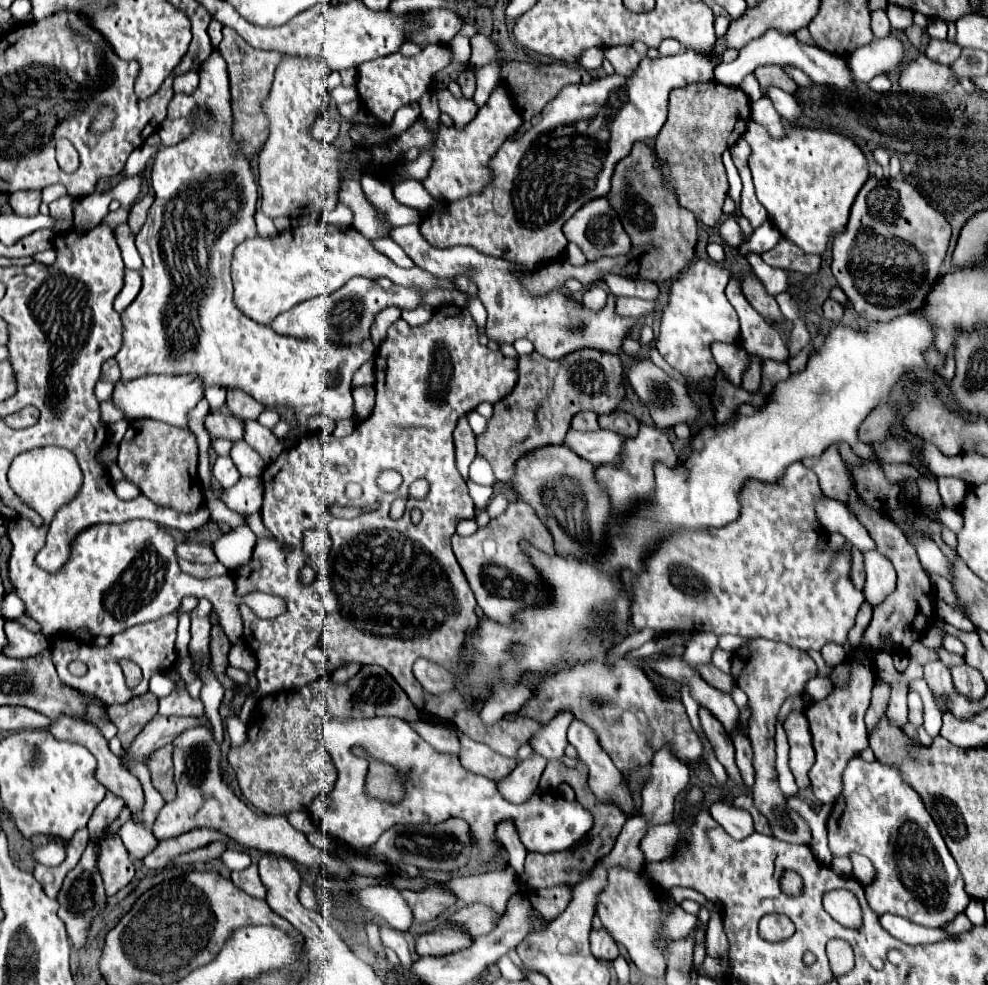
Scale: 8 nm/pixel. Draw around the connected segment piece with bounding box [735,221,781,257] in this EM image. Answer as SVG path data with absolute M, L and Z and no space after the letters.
M765 221L759 229L753 231L751 239L743 245L739 245L735 249L735 255L737 257L747 257L749 253L765 253L769 251L771 247L775 247L775 243L781 239L781 235L775 231L775 227L771 227L771 221Z

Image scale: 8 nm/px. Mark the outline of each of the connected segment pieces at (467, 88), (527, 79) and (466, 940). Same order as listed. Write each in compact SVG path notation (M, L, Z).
M465 69L461 75L459 75L459 85L461 85L461 93L465 99L471 99L473 93L475 93L475 73L473 69Z
M507 63L503 67L503 73L501 73L501 81L513 89L517 93L517 111L521 115L523 121L529 121L531 117L539 115L543 111L543 107L565 87L565 85L571 85L571 83L589 83L593 81L591 73L585 71L583 67L571 67L571 65L563 65L563 63L551 63L551 65L543 65L541 69L535 69L527 63Z
M441 927L439 931L425 933L417 939L419 955L447 955L447 951L459 951L459 947L469 947L471 937L463 935L463 931L451 931L451 927Z

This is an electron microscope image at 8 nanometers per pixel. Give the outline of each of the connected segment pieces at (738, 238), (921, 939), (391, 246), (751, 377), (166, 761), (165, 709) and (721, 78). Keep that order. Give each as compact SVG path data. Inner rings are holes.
M725 217L725 219L721 221L719 233L721 233L721 237L723 237L729 245L741 244L745 241L743 231L741 231L741 227L737 225L737 221L735 221L733 217Z
M883 915L881 917L881 925L899 941L907 943L907 945L927 945L927 943L937 943L948 938L954 937L945 931L939 929L929 929L929 927L921 927L905 917L897 917L897 915Z
M379 237L379 239L371 239L371 243L377 247L379 253L383 253L385 257L389 257L397 267L403 269L411 269L415 263L407 257L407 253L391 239L391 237Z
M751 355L751 367L743 377L742 386L750 393L757 393L761 386L761 364L763 359L759 359L757 355Z
M167 745L155 751L155 755L151 755L151 759L147 761L147 767L153 787L163 795L165 801L173 801L177 795L177 787L173 783L173 747Z
M171 669L167 671L167 677L175 679L177 685L179 685L179 691L169 695L169 697L163 697L159 699L159 713L161 715L175 715L175 717L195 717L195 719L201 719L205 715L205 709L203 709L203 703L199 699L193 699L187 689L185 689L185 683L179 679L177 671Z
M767 29L763 37L751 41L747 47L743 47L739 51L739 57L733 61L733 63L721 63L717 69L715 69L715 81L719 83L727 83L727 85L733 85L737 87L747 73L755 71L757 67L761 65L793 65L793 67L799 67L803 73L807 73L815 83L825 83L825 85L833 85L837 89L851 89L853 85L853 79L851 79L851 73L845 65L845 61L821 47L809 47L801 41L797 41L797 37L793 33L781 33L777 29Z

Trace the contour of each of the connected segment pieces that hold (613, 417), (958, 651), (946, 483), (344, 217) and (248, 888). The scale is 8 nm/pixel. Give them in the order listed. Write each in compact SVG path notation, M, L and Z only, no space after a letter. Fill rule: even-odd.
M617 409L613 413L599 415L599 427L607 429L607 431L615 431L615 433L619 433L623 437L635 437L639 421L633 415Z
M945 635L943 637L943 649L949 651L949 653L955 653L955 655L965 655L965 647L959 639L955 639L953 635Z
M939 477L939 495L945 507L959 507L967 495L967 483L953 477Z
M339 203L331 213L325 213L325 219L329 221L329 223L341 223L341 225L353 225L353 211L347 207L347 205L343 205L343 203Z
M251 865L243 871L233 871L231 873L231 881L243 889L247 895L251 897L257 897L257 899L265 899L265 893L267 889L263 887L261 879L259 879L259 873L257 873L257 865Z

